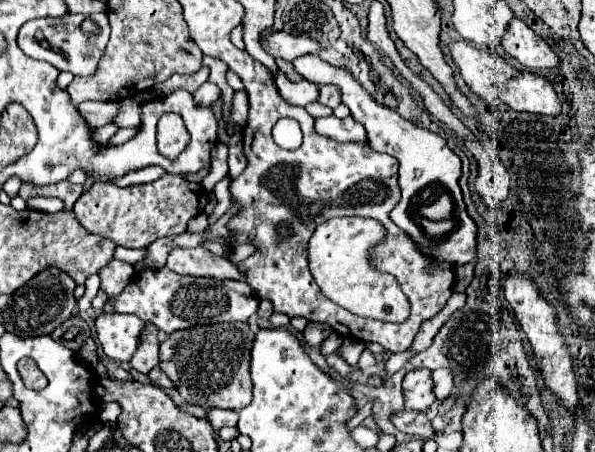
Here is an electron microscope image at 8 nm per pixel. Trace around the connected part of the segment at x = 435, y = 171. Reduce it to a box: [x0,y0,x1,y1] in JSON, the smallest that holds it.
[292,55,478,265]

